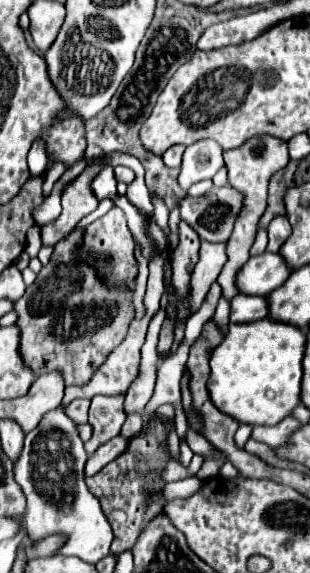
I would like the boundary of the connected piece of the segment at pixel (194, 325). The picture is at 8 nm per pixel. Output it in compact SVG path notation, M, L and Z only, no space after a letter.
M213 282L211 284L211 290L203 302L203 306L187 320L187 328L185 328L185 338L187 342L193 342L197 334L201 334L201 326L215 314L215 306L217 306L217 300L221 296L221 286L219 282Z

